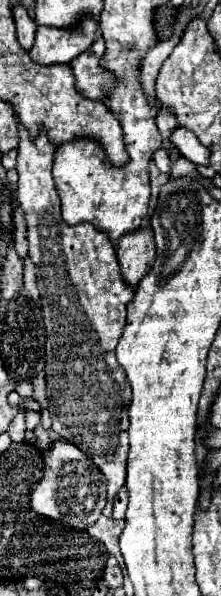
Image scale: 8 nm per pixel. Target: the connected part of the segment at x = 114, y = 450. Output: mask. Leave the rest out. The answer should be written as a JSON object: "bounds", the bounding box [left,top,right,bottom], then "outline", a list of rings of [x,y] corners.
{"bounds":[18,122,134,500],"outline":[[[18,122],[18,204],[26,212],[28,222],[28,254],[36,264],[40,302],[44,312],[44,326],[48,328],[46,348],[46,384],[52,414],[52,428],[70,444],[88,454],[88,458],[102,470],[108,480],[108,500],[114,500],[118,490],[126,482],[126,456],[128,456],[128,404],[130,388],[124,370],[116,360],[116,344],[126,324],[126,306],[134,296],[134,288],[124,282],[120,264],[116,260],[114,244],[104,230],[84,222],[68,226],[60,212],[60,198],[52,178],[52,164],[56,146],[46,138],[46,130],[40,128],[36,138],[30,138],[22,122]]]}

